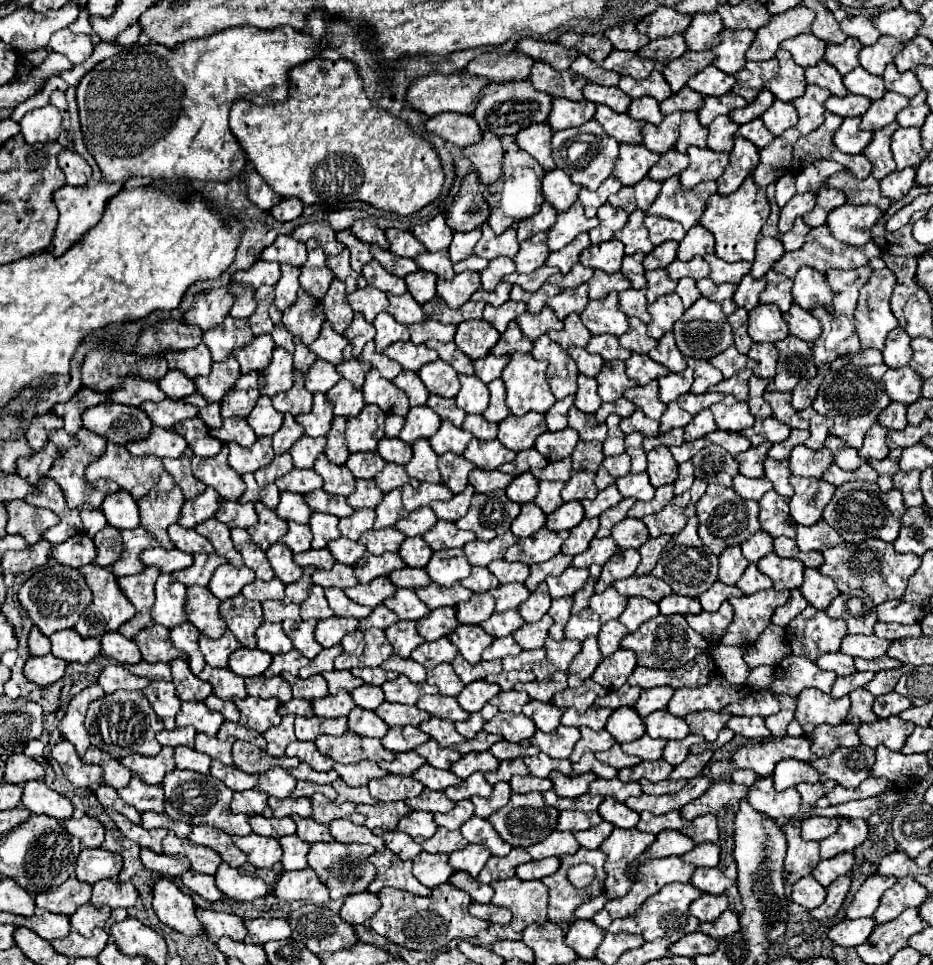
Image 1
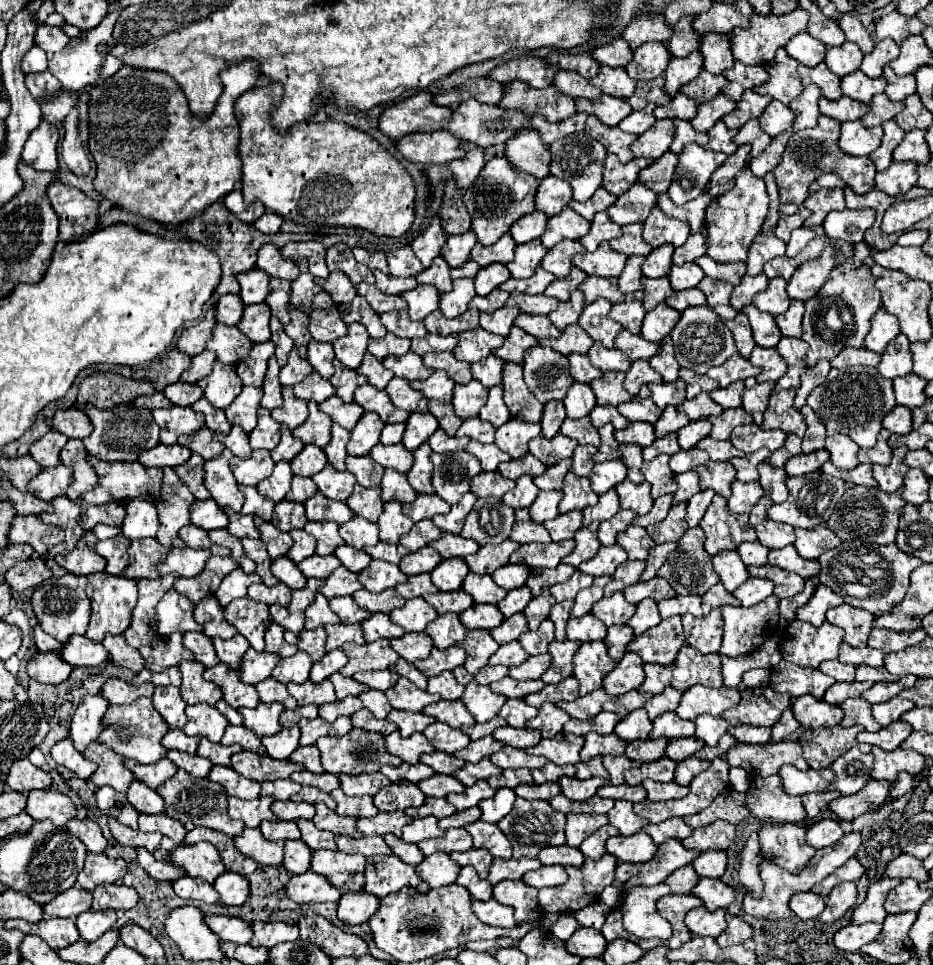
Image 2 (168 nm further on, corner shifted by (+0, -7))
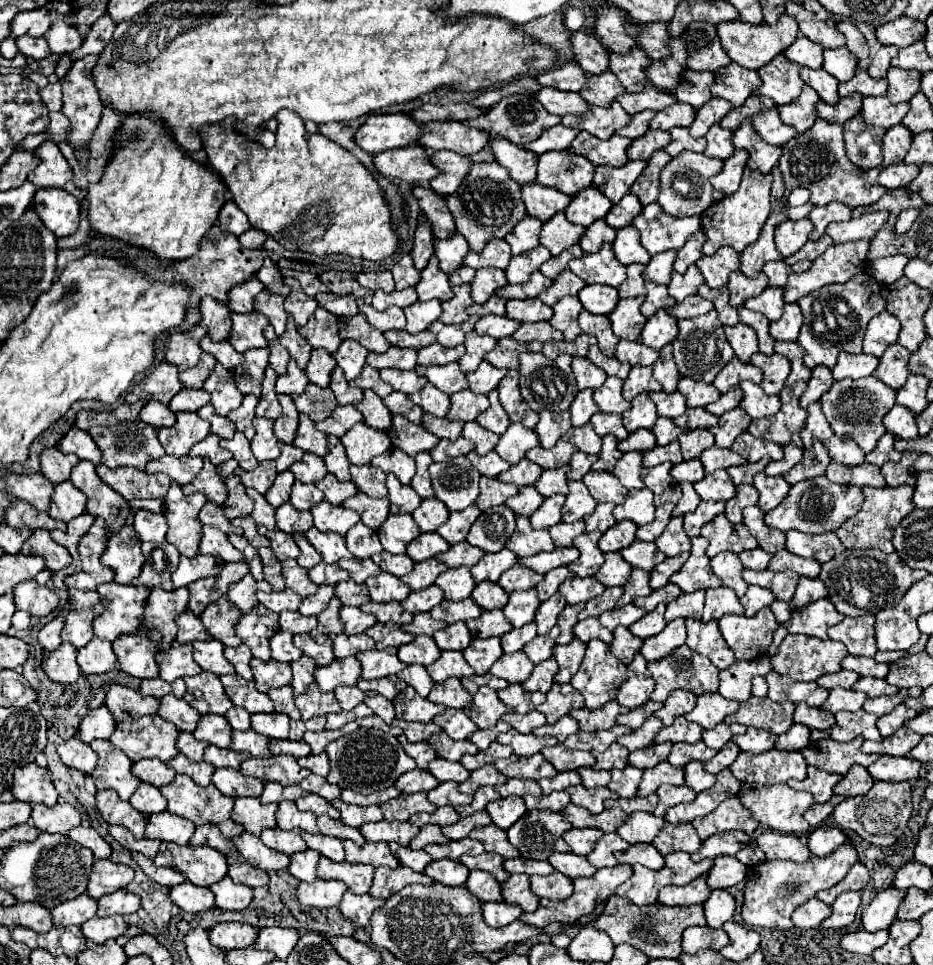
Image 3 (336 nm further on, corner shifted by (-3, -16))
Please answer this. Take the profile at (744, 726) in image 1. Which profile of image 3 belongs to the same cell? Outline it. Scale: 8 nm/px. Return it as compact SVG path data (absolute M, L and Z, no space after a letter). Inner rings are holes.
M747 728L745 734L733 736L731 740L733 740L743 752L763 754L763 752L767 752L767 750L773 748L773 744L775 744L775 740L777 740L777 734L767 732L767 730L759 730L759 728Z

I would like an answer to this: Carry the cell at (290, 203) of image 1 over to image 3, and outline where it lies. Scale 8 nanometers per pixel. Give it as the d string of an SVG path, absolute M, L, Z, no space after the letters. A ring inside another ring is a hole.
M251 228L251 230L247 230L245 234L239 236L239 242L241 242L245 248L261 248L261 246L265 244L265 240L267 240L267 234L259 232L257 228Z

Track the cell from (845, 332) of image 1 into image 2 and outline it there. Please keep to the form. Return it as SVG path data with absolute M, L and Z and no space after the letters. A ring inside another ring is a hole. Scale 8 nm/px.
M862 243L856 249L856 257L846 261L844 265L836 267L830 275L830 279L822 285L816 297L808 299L804 303L806 313L802 321L802 339L810 345L806 353L806 363L812 367L820 359L834 359L844 347L862 347L864 337L870 329L870 319L874 317L876 309L880 309L880 291L874 287L874 277L870 273L870 267L862 263L862 259L870 253L870 249ZM826 313L836 313L840 317L840 323L826 321Z

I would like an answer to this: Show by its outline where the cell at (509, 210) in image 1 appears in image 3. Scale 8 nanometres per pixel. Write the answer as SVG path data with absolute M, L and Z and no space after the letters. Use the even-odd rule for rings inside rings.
M497 162L475 164L459 192L447 196L447 206L455 218L457 232L465 236L473 252L481 252L489 240L505 238L525 216L521 186L509 176L507 168Z

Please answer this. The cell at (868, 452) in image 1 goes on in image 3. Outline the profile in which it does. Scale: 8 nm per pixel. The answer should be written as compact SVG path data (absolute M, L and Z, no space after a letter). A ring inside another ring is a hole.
M887 432L887 434L879 440L877 448L875 448L871 454L865 456L865 462L883 466L885 462L897 462L897 460L901 460L901 454L893 448L893 442L895 442L895 436L893 436L891 432Z

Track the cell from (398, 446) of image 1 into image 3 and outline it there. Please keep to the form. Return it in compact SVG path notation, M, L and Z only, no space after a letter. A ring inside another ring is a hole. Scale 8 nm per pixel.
M389 448L383 454L375 456L371 460L373 466L381 468L383 472L395 474L403 484L411 484L411 478L415 476L415 460L401 452L399 448Z

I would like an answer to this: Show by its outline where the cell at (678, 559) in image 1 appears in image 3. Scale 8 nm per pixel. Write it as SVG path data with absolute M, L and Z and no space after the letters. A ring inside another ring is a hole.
M703 536L691 538L691 556L687 562L677 570L669 582L677 584L683 592L695 592L695 590L707 590L721 586L721 580L713 574L709 566L709 558L705 554L707 540Z

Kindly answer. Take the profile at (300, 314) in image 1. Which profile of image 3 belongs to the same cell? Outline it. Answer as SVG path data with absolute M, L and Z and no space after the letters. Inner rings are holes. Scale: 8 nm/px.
M289 316L289 320L287 320L287 330L285 330L285 334L279 336L279 342L289 350L291 358L295 358L297 366L299 366L301 370L305 370L307 364L309 364L311 346L309 346L307 340L303 340L303 336L297 332L297 324L295 324L295 320L291 320L291 316Z

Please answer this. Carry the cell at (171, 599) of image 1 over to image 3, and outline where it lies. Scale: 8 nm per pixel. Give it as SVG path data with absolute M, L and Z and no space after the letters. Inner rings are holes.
M183 612L181 616L177 616L177 642L179 644L189 644L195 640L209 640L211 636L207 634L205 626L201 624L199 616L195 616L193 612Z

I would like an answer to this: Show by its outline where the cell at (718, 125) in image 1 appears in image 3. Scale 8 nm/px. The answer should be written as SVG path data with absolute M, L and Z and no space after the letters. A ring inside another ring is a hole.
M715 124L715 126L711 126L711 130L707 132L705 138L707 138L707 148L705 148L707 156L721 158L721 160L727 160L729 156L733 156L733 152L735 152L735 148L731 144L733 132L727 132L719 124Z

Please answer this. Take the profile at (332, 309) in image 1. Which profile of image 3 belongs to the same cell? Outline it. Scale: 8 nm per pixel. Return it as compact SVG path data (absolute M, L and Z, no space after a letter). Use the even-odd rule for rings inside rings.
M317 308L315 314L311 316L309 324L299 328L299 334L303 338L307 338L307 342L313 348L325 348L329 354L335 354L339 344L341 344L337 316L333 316L325 308Z

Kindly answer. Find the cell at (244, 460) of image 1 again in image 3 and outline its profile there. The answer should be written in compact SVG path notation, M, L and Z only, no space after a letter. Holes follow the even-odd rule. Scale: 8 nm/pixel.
M259 462L259 466L251 472L245 472L241 468L235 470L235 474L241 478L241 482L245 486L255 488L259 494L265 494L269 490L269 486L273 484L277 472L275 472L275 462Z

